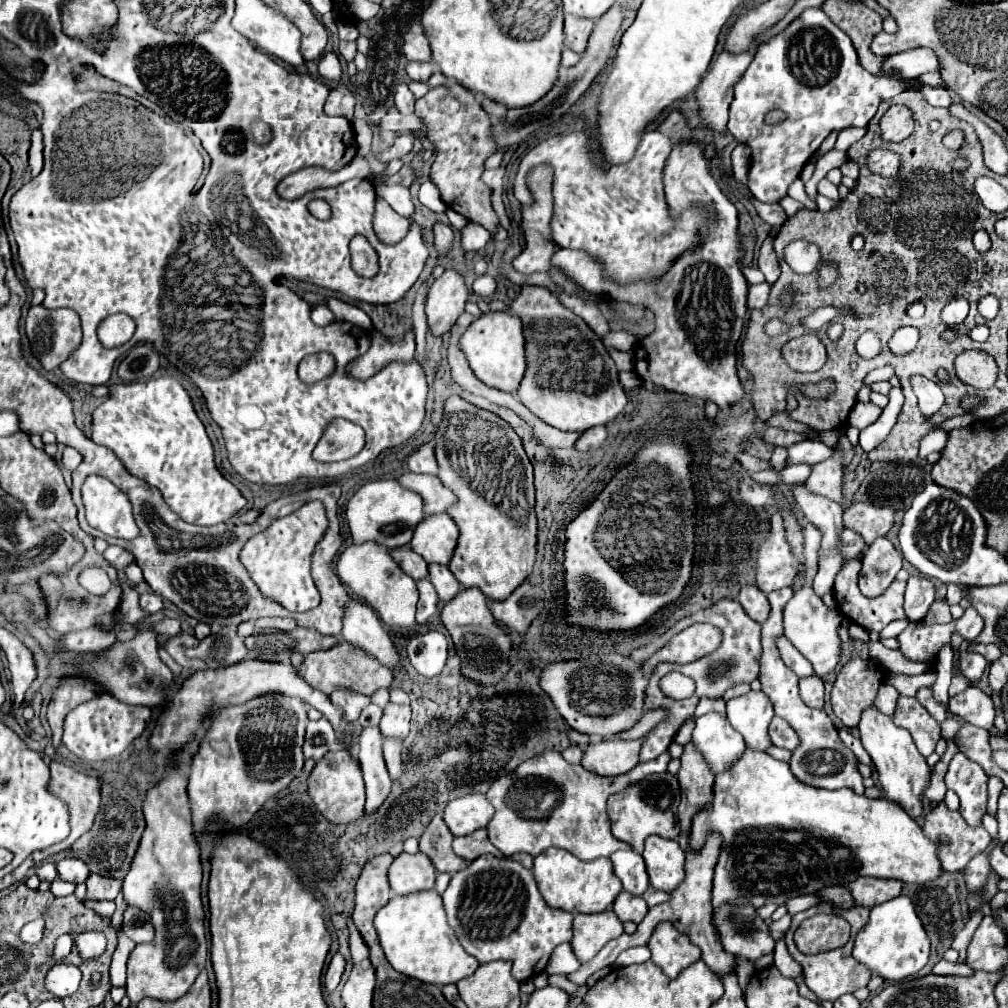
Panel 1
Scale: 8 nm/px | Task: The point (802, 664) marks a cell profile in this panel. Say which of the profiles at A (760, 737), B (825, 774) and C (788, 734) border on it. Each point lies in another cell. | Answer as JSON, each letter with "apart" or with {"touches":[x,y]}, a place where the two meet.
{"A":"apart","B":{"touches":[781,658]},"C":"apart"}

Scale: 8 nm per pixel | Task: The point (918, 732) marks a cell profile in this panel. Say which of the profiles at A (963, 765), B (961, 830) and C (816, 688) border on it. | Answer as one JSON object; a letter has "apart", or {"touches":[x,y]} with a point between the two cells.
{"A":"apart","B":"apart","C":"apart"}

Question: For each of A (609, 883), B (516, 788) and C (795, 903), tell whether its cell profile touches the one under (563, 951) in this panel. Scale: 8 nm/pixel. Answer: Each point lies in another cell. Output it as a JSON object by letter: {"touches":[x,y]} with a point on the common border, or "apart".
{"A":"apart","B":"apart","C":"apart"}

